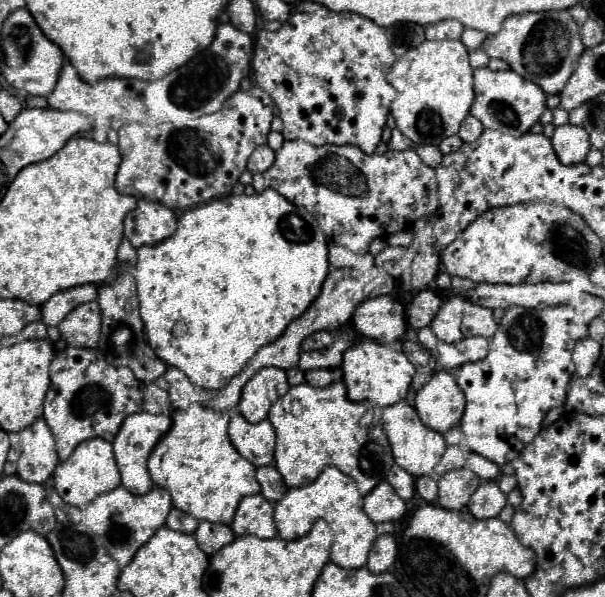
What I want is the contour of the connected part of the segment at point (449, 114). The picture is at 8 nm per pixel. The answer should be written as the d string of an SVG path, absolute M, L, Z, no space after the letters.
M424 27L420 28L424 40L420 44L414 40L412 47L416 48L410 48L408 52L404 50L400 54L392 46L396 61L405 53L406 56L398 60L386 74L386 80L398 90L396 100L390 104L390 112L396 118L396 126L414 144L440 144L444 138L458 132L460 122L468 114L472 104L472 68L468 66L468 48L460 40L430 42L425 40Z

